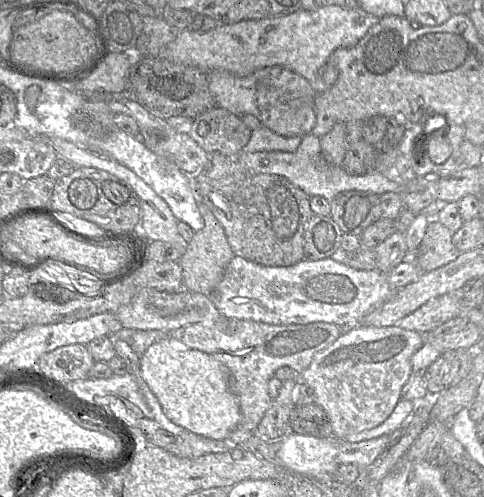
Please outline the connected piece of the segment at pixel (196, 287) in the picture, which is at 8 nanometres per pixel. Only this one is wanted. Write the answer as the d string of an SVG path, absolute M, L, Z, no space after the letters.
M202 202L198 208L204 220L204 227L195 232L179 263L183 273L183 287L191 292L209 295L223 278L225 269L235 256L227 241L225 232L210 209Z

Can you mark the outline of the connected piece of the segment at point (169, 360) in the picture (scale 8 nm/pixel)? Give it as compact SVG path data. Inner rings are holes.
M166 338L152 344L140 357L140 372L173 423L215 440L228 439L238 426L241 412L230 388L229 371L210 355L191 349L174 338Z

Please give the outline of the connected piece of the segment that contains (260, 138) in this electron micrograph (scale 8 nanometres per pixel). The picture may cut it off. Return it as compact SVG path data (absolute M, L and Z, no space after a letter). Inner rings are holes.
M261 126L251 132L248 143L242 149L244 153L254 152L294 152L299 147L302 137L284 137Z

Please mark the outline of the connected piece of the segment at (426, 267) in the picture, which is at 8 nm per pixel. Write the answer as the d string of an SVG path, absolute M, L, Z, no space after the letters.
M431 219L415 254L415 264L423 273L439 269L460 255L461 252L453 244L452 235L447 227Z

